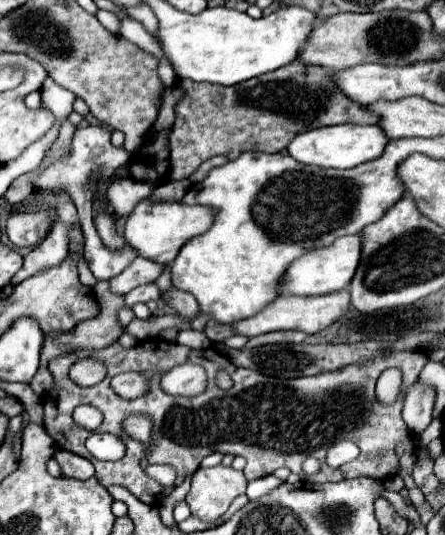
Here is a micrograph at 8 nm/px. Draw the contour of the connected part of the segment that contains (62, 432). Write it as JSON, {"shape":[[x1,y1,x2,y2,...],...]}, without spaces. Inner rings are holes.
{"shape":[[147,339,131,347,129,351,123,351,119,343,113,343,111,347,105,347,97,359,105,363,107,375,101,383,93,387,79,387,71,379,65,379,71,365,79,361,81,357,95,357,89,355,89,351,75,351,65,357,55,357,49,363,49,371,53,373,54,388,52,394,43,397,44,427,47,433,55,439,55,443,61,449,73,451,85,459,89,459,95,465,95,475,101,479,105,487,109,485,123,485,127,487,139,501,143,503,157,503,159,497,167,495,171,487,161,487,155,479,147,477,143,467,139,465,139,459,143,455,149,457,149,465,155,463,169,463,177,469,177,481,175,487,183,483,183,479,199,469,199,463,203,457,209,453,233,453,241,455,247,459,245,465,245,477,247,481,271,475,279,467,289,467,293,473,303,477,307,483,327,483,327,481,341,481,341,479,355,479,355,477,373,477,377,481,389,479,397,473,399,469,399,455,393,451,397,443,407,443,415,447,415,437,409,435,409,429,405,421,401,419,401,405,403,405,403,393,405,387,409,387,421,373,423,365,427,363,427,355,419,351,385,351,377,355,377,359,371,359,371,363,365,365,353,365,353,367,343,367,337,371,325,371,321,375,313,377,299,377,299,379,277,379,277,377,267,377,259,371,251,371,245,367,235,367,223,353,215,349,189,349,179,343,163,343,161,339],[185,361,199,363,205,367,209,375,209,385,207,391,197,395,195,399,177,399,161,391,159,379,165,367,175,367],[389,367,399,367,403,371,403,385,401,393,395,403,391,405,381,405,375,397,375,383,379,375,389,369],[219,369,231,369,231,379,235,385,229,391,221,391,215,385,215,373],[125,371,137,371,145,373,149,381,149,389,143,397,137,399,123,399,111,389,111,379,119,373],[52,397,55,397,52,406],[81,403,97,405,103,413,103,425,97,429,109,431,117,437,121,437,127,445,127,453,119,461,97,461,87,449,85,449,85,439,91,435,91,431,79,427,73,421,73,409],[193,405,195,405,195,421,193,421],[125,415,149,415,153,419,153,449,151,453,145,453,145,447,141,443,133,443,122,429,122,422],[339,439,349,439,357,443,361,449,361,455,347,465,341,467,329,467,325,463,327,449,339,441],[375,449,385,449,389,451,385,459,381,461,371,461,367,459,369,451],[305,457,317,457,323,461,323,469,319,475,305,477,301,471,301,463],[395,471,395,473,393,473]]}

